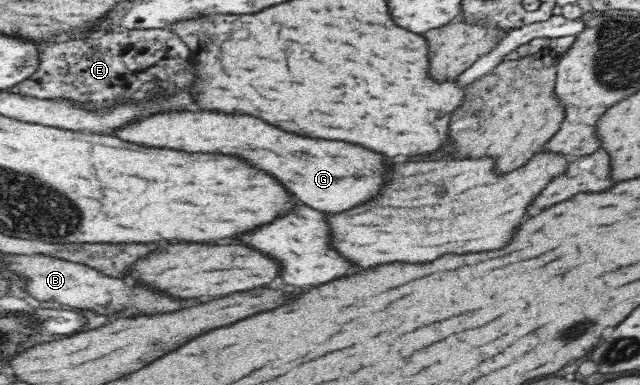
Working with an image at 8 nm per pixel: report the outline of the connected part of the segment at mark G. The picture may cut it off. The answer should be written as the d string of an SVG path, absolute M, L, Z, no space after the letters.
M206 110L156 114L122 128L116 136L154 148L164 146L184 152L222 152L242 156L256 168L266 170L270 176L280 180L298 202L322 212L344 212L370 202L378 196L388 176L382 154L356 144L294 136L252 116L228 116Z

